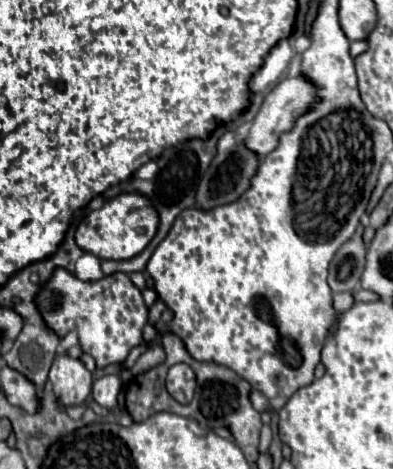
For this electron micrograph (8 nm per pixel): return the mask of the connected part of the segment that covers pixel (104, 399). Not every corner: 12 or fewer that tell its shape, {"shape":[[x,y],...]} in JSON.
{"shape":[[101,376],[93,382],[93,400],[115,408],[121,378]]}

